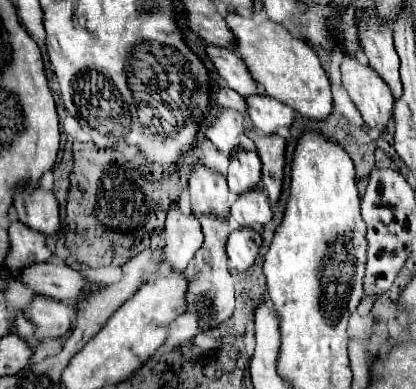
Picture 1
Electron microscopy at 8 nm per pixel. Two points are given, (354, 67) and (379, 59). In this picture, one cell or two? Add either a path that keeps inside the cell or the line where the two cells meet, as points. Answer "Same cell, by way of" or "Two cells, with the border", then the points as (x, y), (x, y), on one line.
Two cells, with the border (362, 55), (366, 58), (366, 62), (374, 69), (374, 72), (381, 78), (381, 81), (386, 82), (395, 100)

